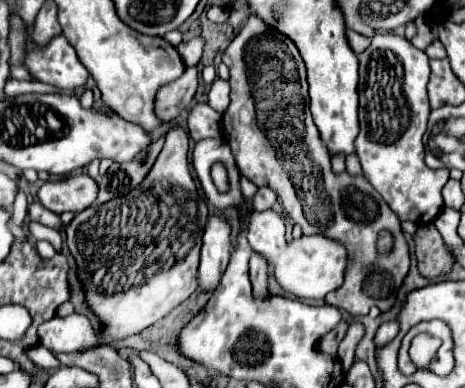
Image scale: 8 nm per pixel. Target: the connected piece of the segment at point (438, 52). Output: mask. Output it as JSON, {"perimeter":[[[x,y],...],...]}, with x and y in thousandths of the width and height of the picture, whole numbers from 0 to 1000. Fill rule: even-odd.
{"perimeter":[[[933,101],[916,126],[912,137],[925,147],[925,152],[955,152],[959,147],[959,131],[955,131],[955,116],[946,101]]]}

